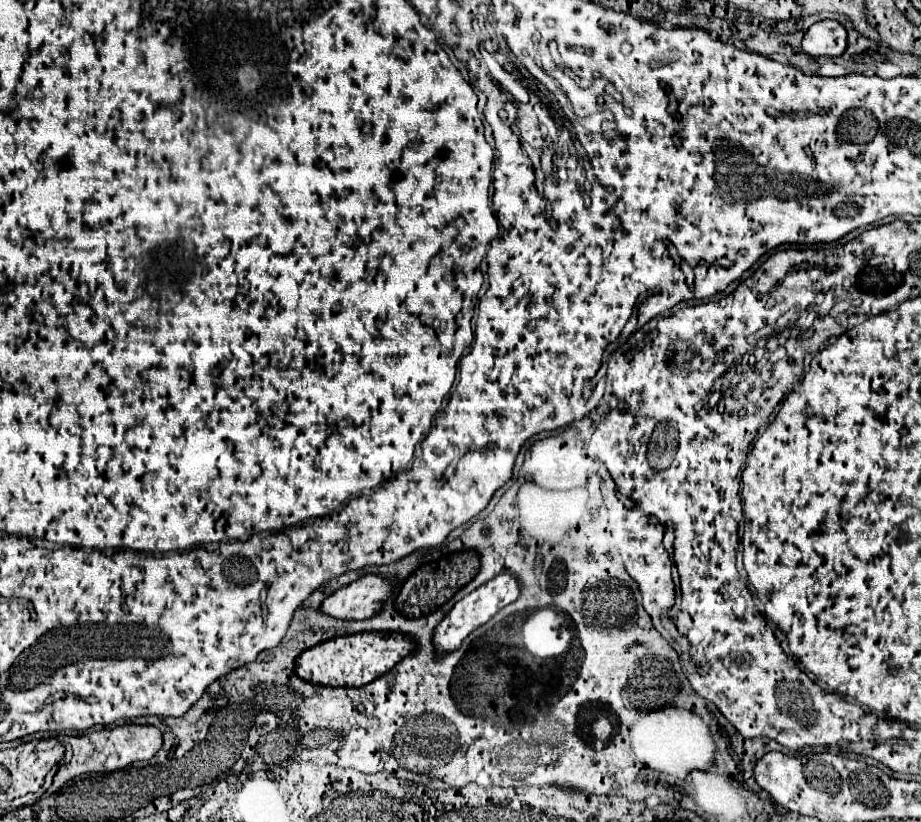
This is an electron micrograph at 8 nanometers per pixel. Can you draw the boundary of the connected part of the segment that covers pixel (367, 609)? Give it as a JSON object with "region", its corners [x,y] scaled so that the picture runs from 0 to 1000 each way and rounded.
{"region":[[[402,698],[358,723],[347,735],[347,745],[367,754],[395,754],[408,747],[426,723],[423,706]]]}

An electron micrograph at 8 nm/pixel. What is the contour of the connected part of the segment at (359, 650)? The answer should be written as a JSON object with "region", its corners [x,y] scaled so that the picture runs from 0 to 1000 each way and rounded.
{"region":[[[391,769],[384,774],[360,776],[345,783],[343,788],[337,788],[321,803],[321,822],[347,835],[393,837],[417,822],[430,805],[434,805],[434,800],[443,798],[447,791],[450,786],[443,781],[443,776],[423,769]]]}

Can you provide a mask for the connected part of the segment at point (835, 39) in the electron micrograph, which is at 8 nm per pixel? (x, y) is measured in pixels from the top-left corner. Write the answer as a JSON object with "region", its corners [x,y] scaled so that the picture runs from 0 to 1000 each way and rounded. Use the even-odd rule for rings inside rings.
{"region":[[[893,24],[879,32],[871,46],[871,61],[879,68],[912,68],[919,61],[919,36],[910,24]]]}

